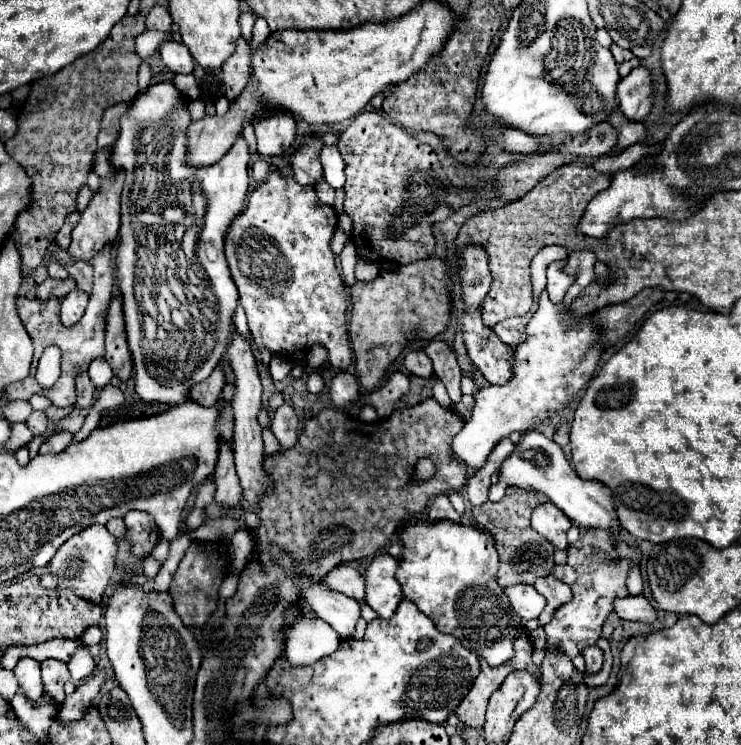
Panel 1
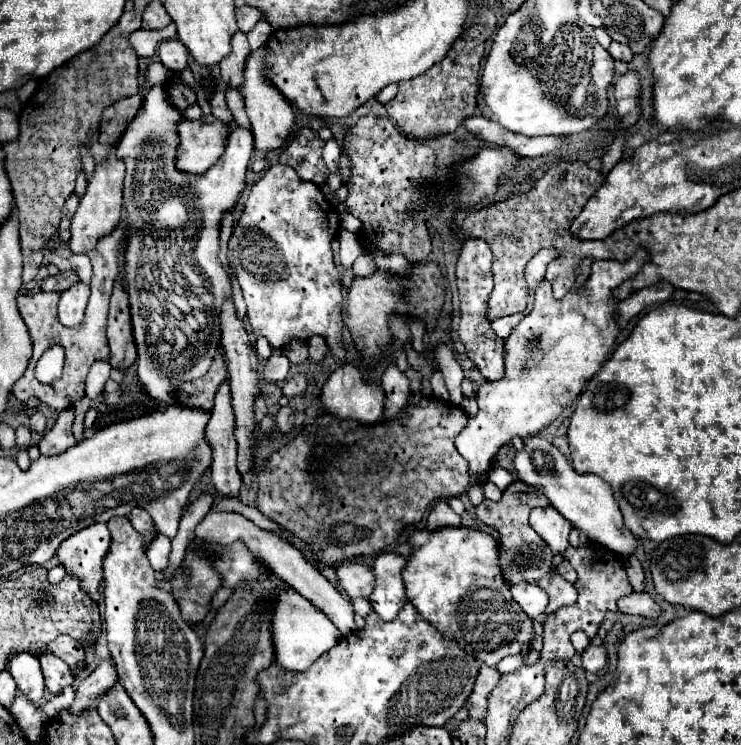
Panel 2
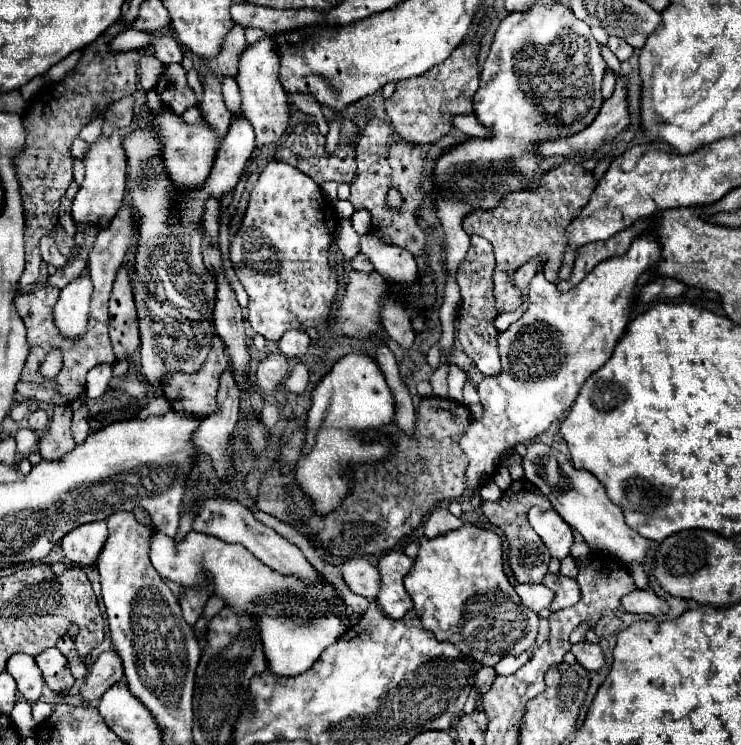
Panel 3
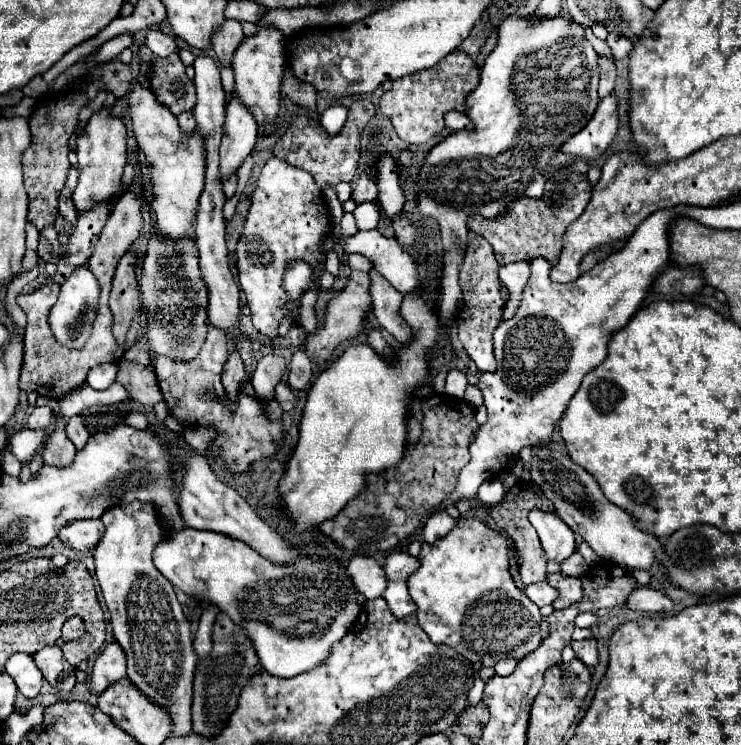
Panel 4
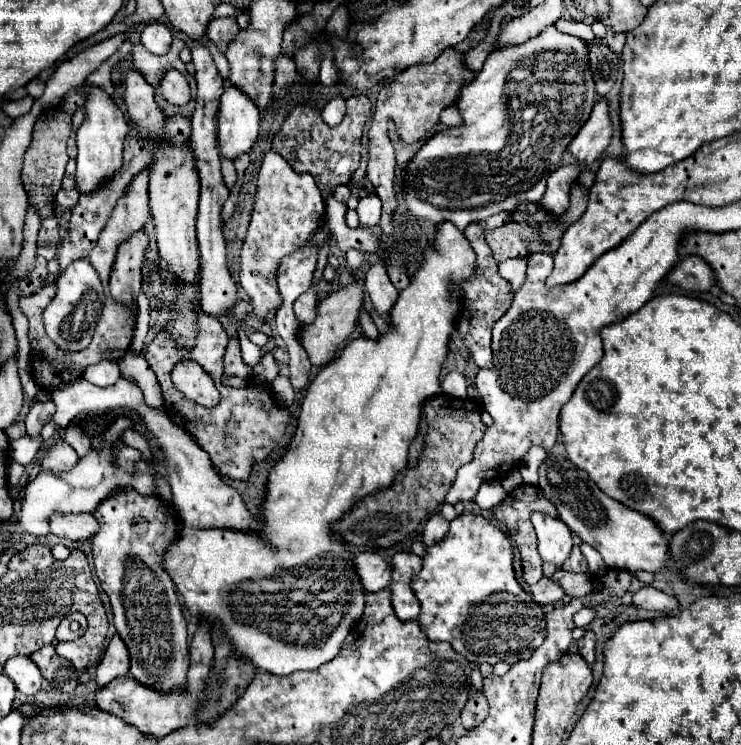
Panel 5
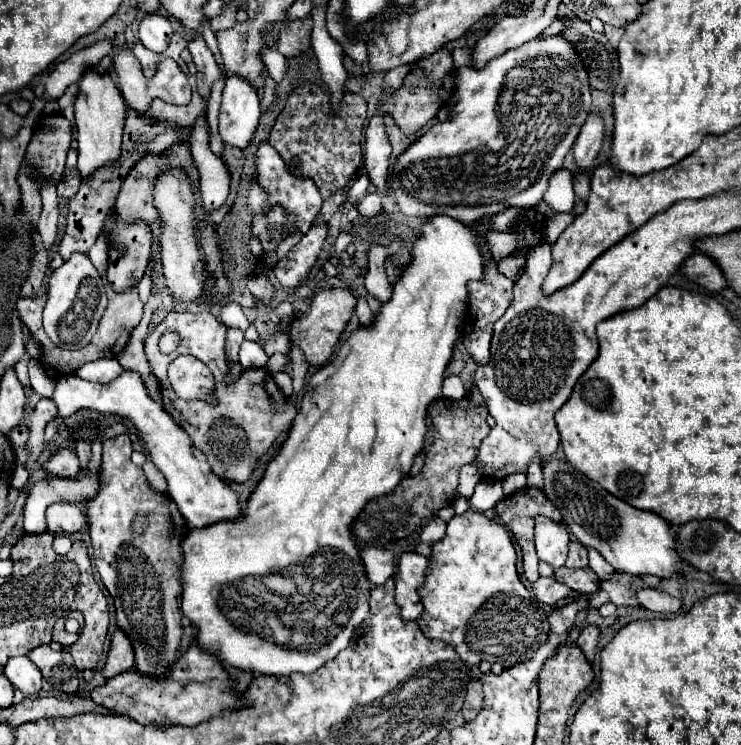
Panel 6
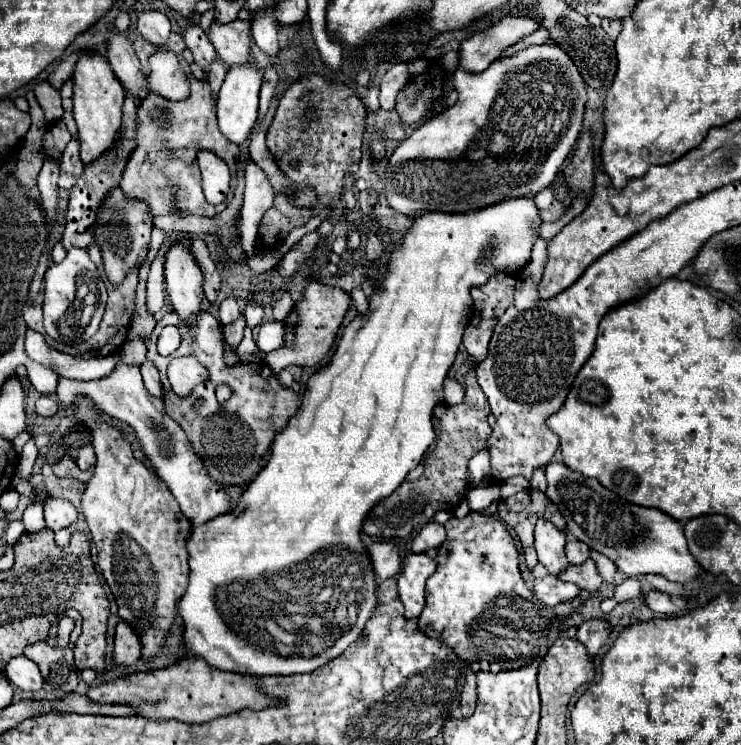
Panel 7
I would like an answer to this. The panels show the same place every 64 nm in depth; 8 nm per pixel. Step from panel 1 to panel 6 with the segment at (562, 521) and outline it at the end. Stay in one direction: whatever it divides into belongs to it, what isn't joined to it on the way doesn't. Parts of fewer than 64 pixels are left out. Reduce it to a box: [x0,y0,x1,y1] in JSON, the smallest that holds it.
[536,516,570,570]

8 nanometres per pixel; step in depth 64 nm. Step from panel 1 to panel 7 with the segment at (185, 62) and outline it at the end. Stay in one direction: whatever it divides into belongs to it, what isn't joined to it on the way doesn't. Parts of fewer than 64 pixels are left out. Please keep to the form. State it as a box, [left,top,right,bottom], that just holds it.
[136,10,170,46]

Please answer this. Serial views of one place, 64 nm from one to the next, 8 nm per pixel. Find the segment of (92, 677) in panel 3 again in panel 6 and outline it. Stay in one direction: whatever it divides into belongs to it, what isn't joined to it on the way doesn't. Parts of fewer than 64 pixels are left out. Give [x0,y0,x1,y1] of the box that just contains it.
[104,628,134,678]

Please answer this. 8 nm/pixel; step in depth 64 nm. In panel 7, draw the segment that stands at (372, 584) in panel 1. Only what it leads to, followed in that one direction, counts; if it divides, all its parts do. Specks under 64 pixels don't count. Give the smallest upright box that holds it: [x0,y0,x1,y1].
[398,554,436,618]

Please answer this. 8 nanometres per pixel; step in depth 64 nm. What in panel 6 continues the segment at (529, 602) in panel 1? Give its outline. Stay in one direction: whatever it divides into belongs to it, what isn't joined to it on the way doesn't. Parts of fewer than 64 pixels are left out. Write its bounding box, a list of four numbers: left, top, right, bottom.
[534,576,574,606]

